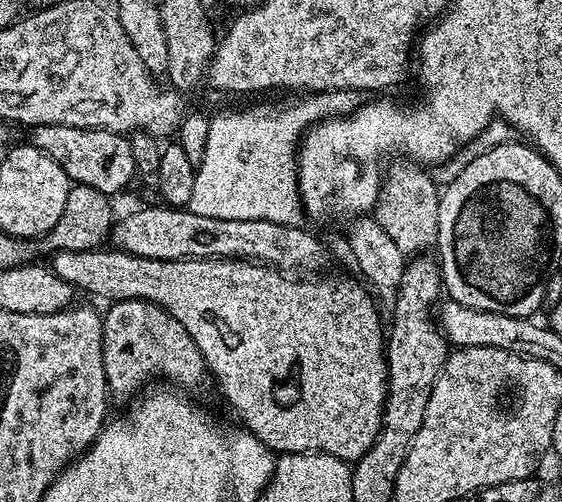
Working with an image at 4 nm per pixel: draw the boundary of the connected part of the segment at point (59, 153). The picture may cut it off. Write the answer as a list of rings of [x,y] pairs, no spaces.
[[[63,124],[34,126],[31,134],[32,146],[58,162],[63,172],[67,172],[70,183],[90,186],[104,194],[116,196],[138,173],[135,159],[131,156],[129,138],[124,134],[116,134],[110,130],[71,128]]]

